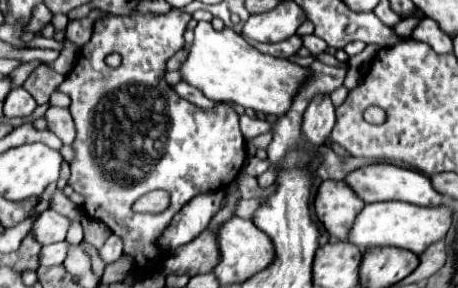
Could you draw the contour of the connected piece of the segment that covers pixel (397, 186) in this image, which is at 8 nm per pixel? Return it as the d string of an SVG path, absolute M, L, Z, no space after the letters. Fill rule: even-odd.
M368 164L362 166L358 170L352 170L344 182L368 204L368 202L384 202L384 200L402 200L402 202L410 202L416 206L438 206L442 204L442 194L438 194L432 184L430 178L426 178L422 172L410 170L410 168L400 168L394 164Z

